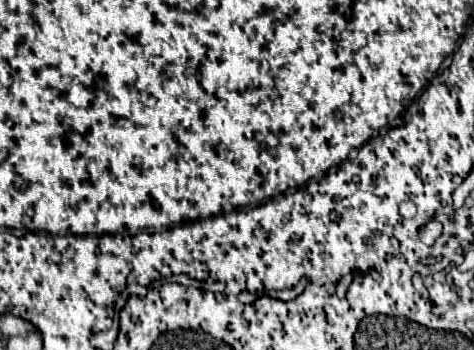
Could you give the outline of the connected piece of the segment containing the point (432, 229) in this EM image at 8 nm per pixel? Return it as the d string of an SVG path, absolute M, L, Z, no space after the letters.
M431 218L431 220L424 226L420 231L419 236L422 242L431 246L434 244L434 241L441 235L442 225Z

